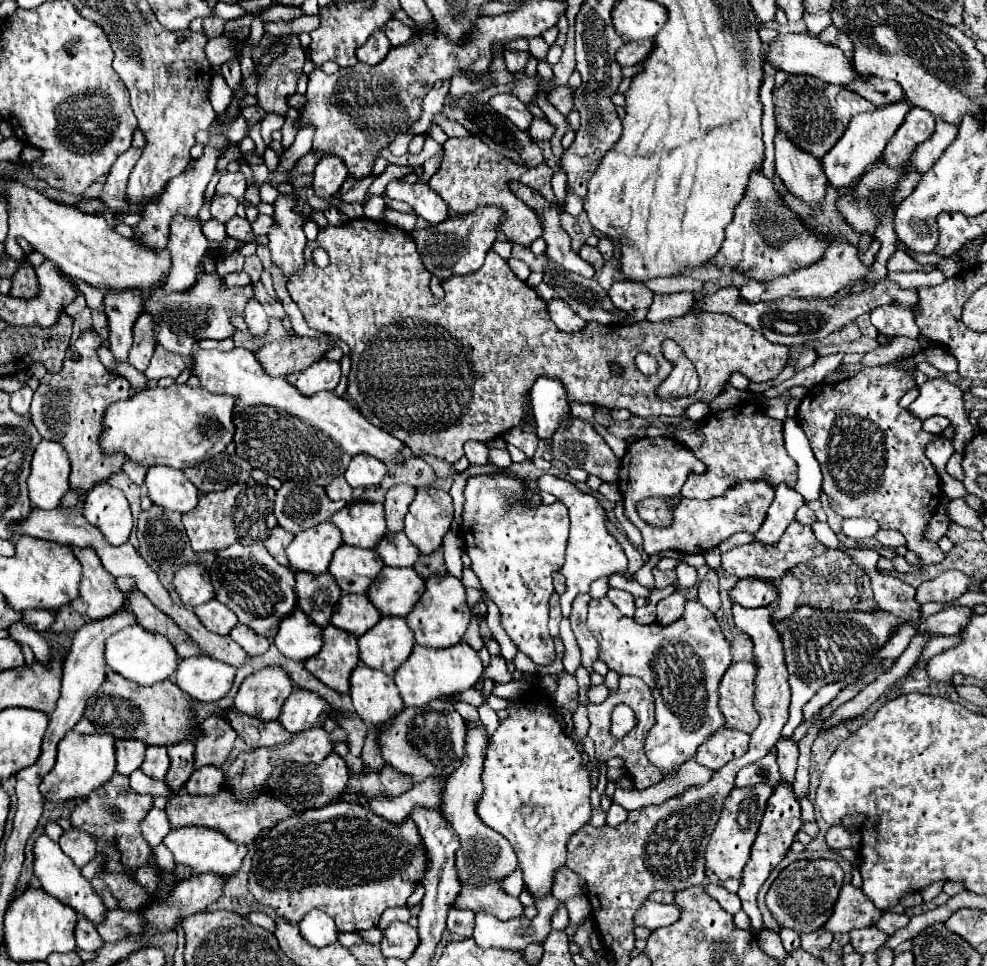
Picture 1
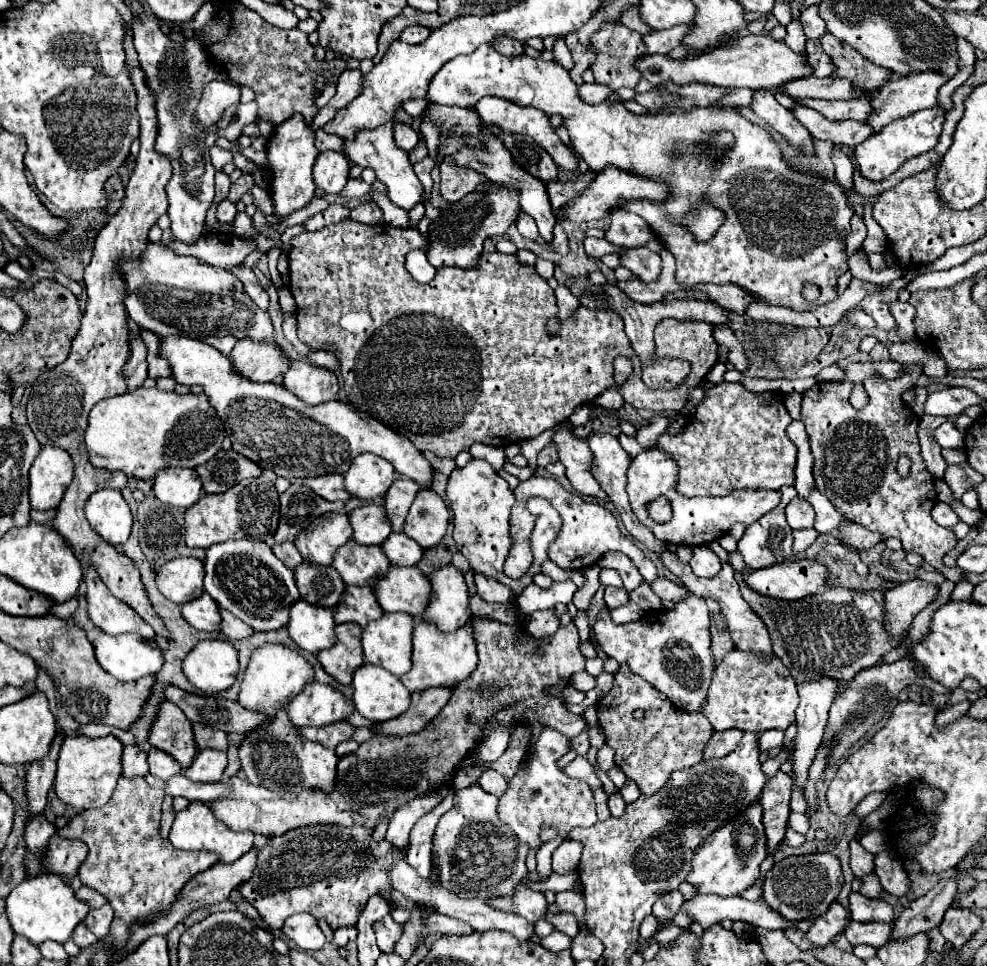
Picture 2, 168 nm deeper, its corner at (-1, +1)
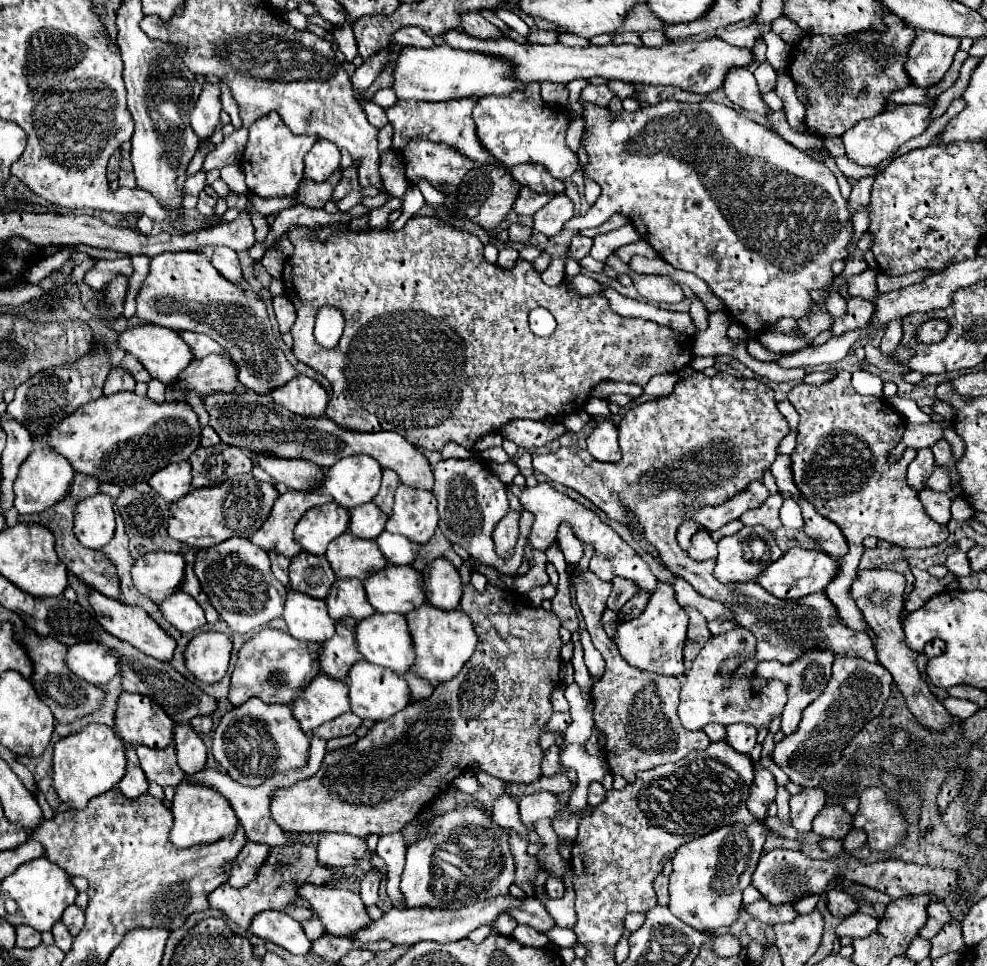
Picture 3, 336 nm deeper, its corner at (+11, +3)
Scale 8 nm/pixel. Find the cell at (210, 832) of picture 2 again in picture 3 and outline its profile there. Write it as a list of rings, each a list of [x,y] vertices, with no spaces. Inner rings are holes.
[[[183,778],[183,782],[175,788],[171,812],[175,820],[171,828],[171,842],[179,848],[217,842],[233,834],[237,828],[237,816],[231,810],[231,804],[217,790],[211,790],[209,786],[195,786],[195,782],[187,782],[187,778]]]

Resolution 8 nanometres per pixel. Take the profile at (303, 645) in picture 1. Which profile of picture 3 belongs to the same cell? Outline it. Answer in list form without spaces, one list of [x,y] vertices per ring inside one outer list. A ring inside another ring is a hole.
[[[289,590],[283,614],[289,634],[305,642],[325,642],[335,634],[335,620],[327,614],[325,600]]]

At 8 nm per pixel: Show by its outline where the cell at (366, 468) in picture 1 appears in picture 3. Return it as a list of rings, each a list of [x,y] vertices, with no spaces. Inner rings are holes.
[[[347,456],[327,470],[325,490],[333,500],[351,510],[375,498],[381,486],[381,466],[371,456]]]

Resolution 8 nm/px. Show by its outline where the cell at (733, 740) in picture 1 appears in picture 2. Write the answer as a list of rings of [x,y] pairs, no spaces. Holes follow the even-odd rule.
[[[737,728],[723,730],[723,732],[713,732],[711,740],[703,748],[703,760],[727,756],[727,752],[733,752],[737,748],[741,738],[743,738],[743,732],[739,732]]]

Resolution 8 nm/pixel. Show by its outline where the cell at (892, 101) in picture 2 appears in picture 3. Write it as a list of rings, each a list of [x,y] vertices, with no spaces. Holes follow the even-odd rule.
[[[931,30],[919,32],[911,44],[909,60],[905,64],[905,70],[909,72],[913,84],[925,88],[937,84],[949,70],[959,44],[959,38],[931,34]]]

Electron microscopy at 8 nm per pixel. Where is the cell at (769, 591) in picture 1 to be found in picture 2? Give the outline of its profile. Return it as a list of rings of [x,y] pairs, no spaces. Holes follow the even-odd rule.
[[[787,560],[775,564],[775,568],[763,568],[763,572],[745,572],[743,582],[763,596],[779,600],[799,600],[819,592],[825,586],[827,568],[817,562]]]

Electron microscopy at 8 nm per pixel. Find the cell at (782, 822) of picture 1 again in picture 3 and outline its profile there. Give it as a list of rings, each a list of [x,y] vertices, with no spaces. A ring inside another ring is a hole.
[[[761,768],[755,772],[755,780],[749,790],[747,808],[751,814],[755,814],[759,820],[765,818],[767,806],[775,800],[775,778],[769,770]]]

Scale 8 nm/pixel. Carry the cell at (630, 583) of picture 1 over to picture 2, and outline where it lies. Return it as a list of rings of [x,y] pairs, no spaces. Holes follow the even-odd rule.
[[[655,578],[653,582],[647,582],[651,586],[651,590],[661,598],[661,600],[673,600],[673,602],[679,602],[681,598],[685,598],[687,594],[687,588],[679,586],[679,584],[673,584],[671,580],[667,578]]]

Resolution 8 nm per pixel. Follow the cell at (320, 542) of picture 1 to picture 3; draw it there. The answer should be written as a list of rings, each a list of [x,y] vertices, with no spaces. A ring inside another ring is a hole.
[[[329,502],[315,506],[305,512],[305,516],[295,526],[295,540],[309,554],[325,554],[331,540],[339,538],[349,528],[349,510]]]

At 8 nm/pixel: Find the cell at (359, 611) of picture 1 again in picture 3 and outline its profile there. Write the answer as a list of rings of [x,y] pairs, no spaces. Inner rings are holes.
[[[337,580],[327,596],[329,616],[333,620],[341,620],[345,616],[351,616],[355,620],[363,620],[367,616],[373,616],[377,610],[367,602],[367,594],[363,590],[363,582],[353,580]]]

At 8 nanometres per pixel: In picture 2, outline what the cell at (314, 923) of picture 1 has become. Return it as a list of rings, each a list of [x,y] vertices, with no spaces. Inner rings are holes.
[[[295,914],[287,918],[281,930],[303,950],[319,950],[325,944],[325,934],[321,932],[317,918],[311,914]]]

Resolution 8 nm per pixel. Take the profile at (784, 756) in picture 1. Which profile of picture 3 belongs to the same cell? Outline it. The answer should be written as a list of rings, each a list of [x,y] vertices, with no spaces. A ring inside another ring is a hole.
[[[731,724],[727,726],[727,744],[733,746],[737,752],[749,754],[757,744],[757,728],[747,724]]]

